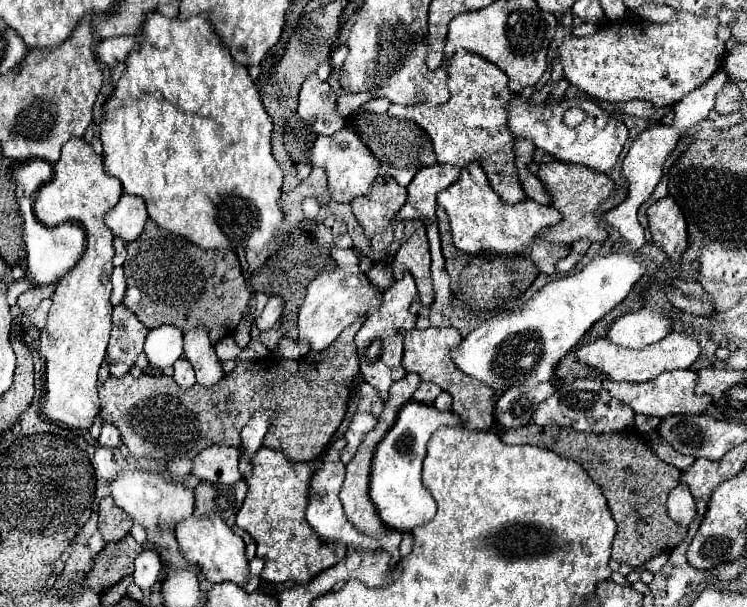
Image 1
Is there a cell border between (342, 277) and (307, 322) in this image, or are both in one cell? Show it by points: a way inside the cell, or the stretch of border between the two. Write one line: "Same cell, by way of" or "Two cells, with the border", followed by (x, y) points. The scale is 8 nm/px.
Same cell, by way of (307, 314)

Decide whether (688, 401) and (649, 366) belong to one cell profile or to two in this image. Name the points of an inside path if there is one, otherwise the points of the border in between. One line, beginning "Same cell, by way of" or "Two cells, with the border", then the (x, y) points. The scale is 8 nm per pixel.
Two cells, with the border (655, 378), (659, 376), (659, 374), (662, 374), (663, 372), (678, 369), (689, 369)

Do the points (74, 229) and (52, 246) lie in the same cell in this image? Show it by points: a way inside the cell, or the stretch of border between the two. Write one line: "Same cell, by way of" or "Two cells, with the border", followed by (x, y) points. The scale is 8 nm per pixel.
Same cell, by way of (64, 249)

